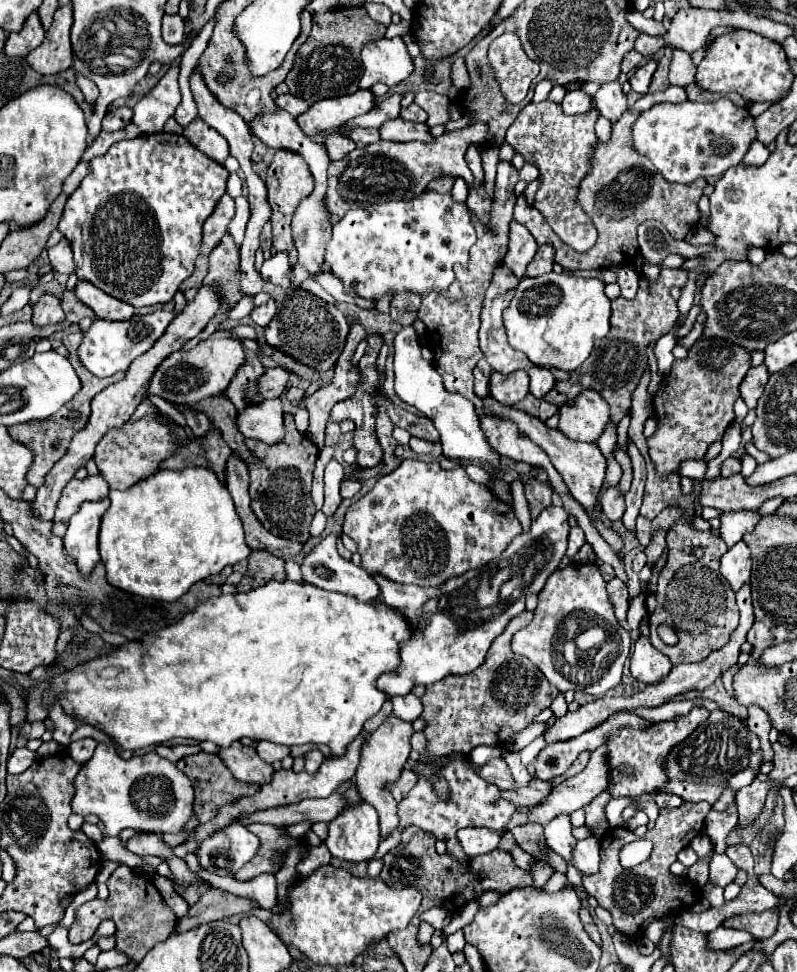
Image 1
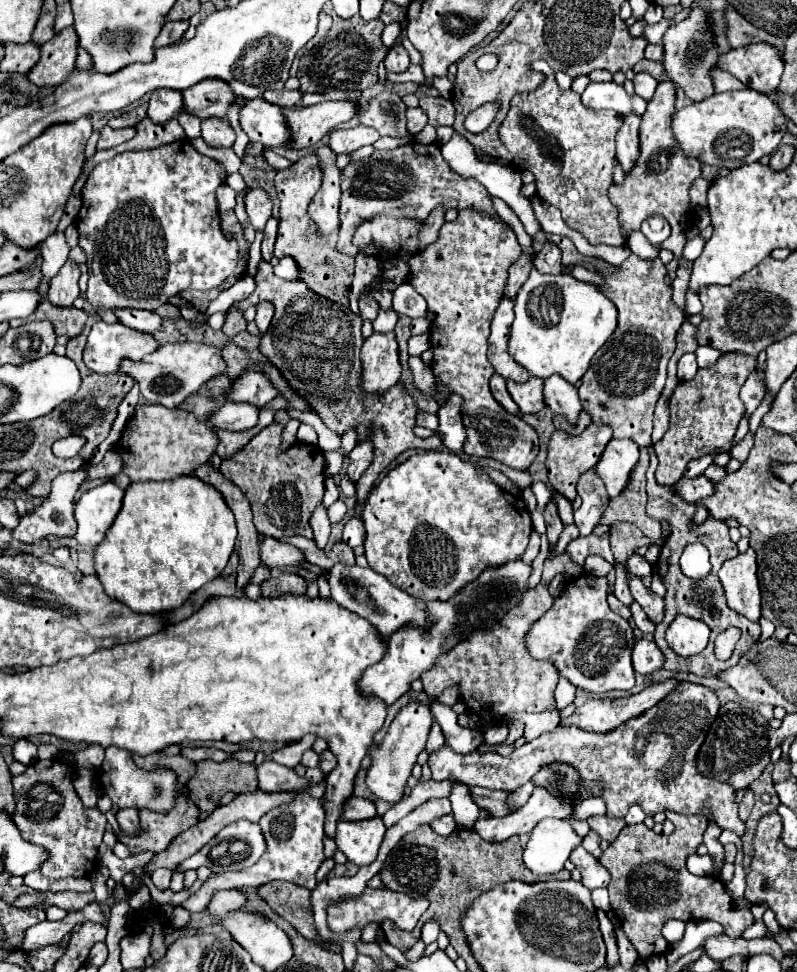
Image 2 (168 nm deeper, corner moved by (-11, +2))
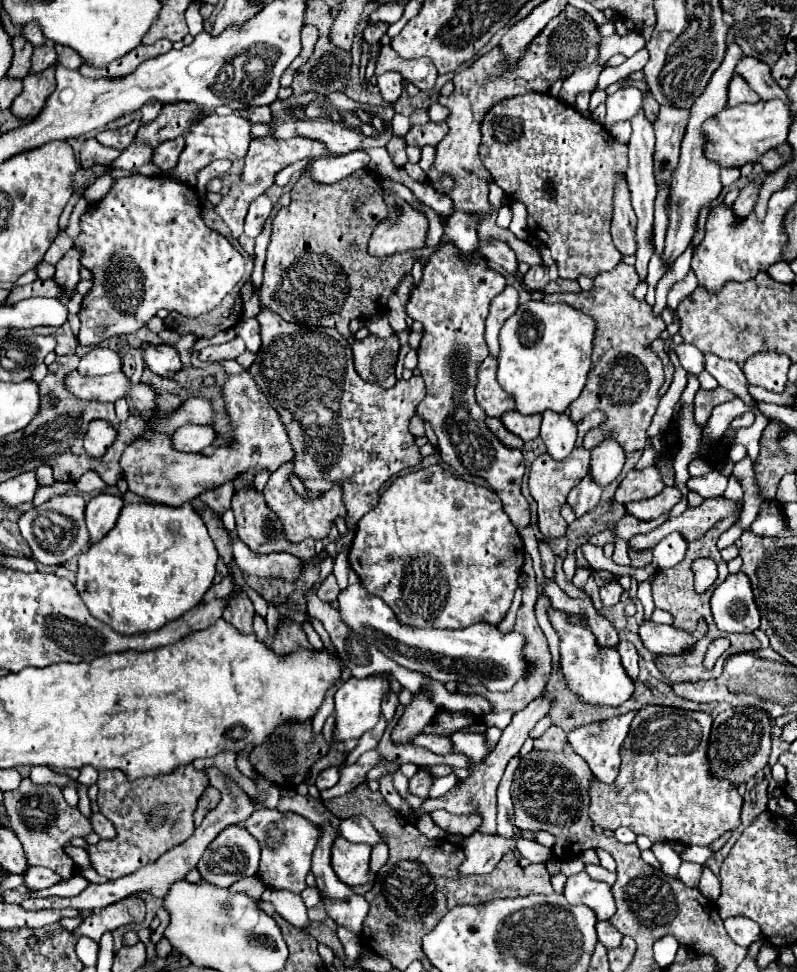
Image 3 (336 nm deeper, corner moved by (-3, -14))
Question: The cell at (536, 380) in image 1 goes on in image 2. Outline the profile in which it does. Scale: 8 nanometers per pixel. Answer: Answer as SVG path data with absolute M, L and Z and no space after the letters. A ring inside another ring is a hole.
M558 374L550 376L548 380L544 380L544 400L552 414L564 416L568 424L576 426L582 406L578 400L578 392L572 384L562 380Z

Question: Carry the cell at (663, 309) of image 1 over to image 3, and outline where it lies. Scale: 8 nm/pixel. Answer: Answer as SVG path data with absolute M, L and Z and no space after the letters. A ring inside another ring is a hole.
M620 262L610 272L600 272L594 278L592 290L548 294L544 302L566 302L596 320L596 344L592 354L592 368L582 394L570 404L570 418L578 422L582 416L600 410L604 422L584 436L584 448L592 450L604 440L616 440L626 454L642 450L646 444L646 430L658 408L658 388L664 382L662 360L652 352L652 342L666 330L662 316L652 312L646 300L634 298L634 288L640 276L634 266Z

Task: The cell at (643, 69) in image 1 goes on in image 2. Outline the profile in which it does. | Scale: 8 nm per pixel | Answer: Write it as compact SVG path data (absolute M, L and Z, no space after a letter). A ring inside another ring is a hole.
M642 72L634 76L632 84L634 84L634 92L636 92L638 96L642 96L646 102L652 100L654 90L656 90L656 86L658 86L658 82L656 82L650 74L642 74Z

